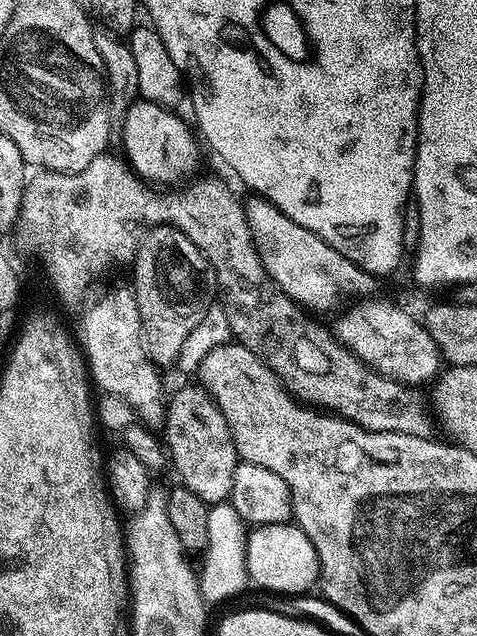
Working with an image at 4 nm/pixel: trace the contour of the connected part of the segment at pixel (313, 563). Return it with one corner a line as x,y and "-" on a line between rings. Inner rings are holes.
293,521
254,526
245,540
245,564
249,570
249,583
254,588
284,596
312,592
318,582
321,567
315,545

